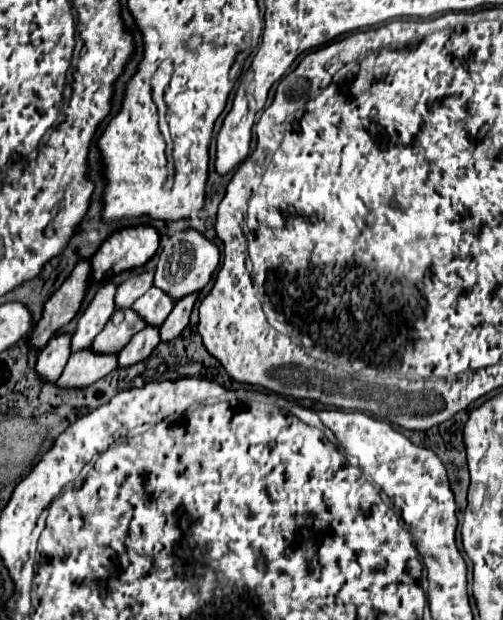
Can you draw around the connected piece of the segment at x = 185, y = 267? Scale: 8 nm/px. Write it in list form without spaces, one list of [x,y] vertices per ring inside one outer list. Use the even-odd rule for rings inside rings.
[[[188,229],[188,231],[176,233],[174,237],[168,239],[168,243],[160,253],[160,261],[154,273],[154,287],[162,289],[172,301],[180,301],[190,293],[198,293],[210,281],[212,273],[218,267],[218,261],[220,261],[218,247],[208,239],[204,239],[198,231]]]

